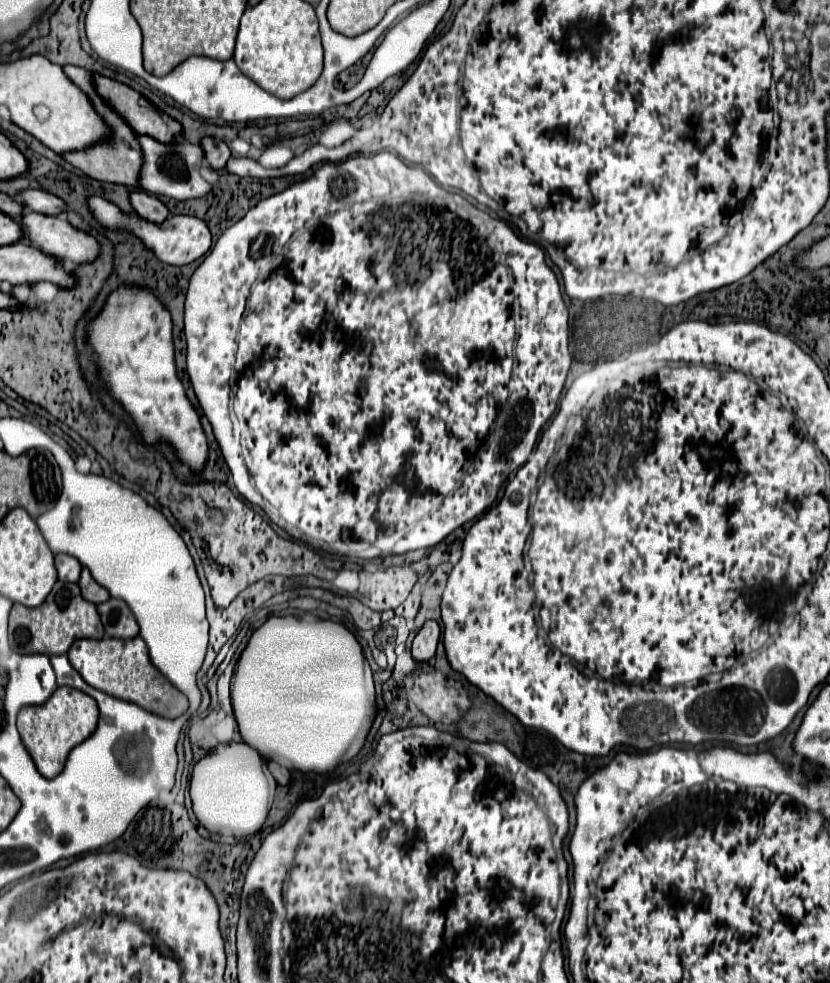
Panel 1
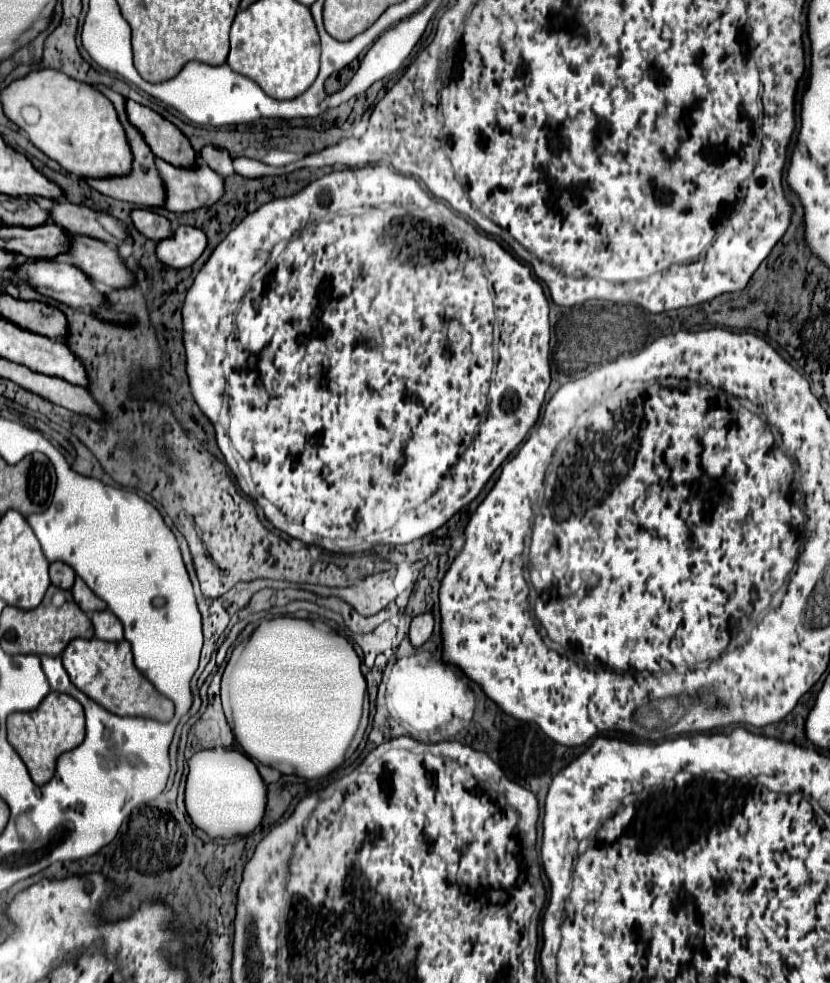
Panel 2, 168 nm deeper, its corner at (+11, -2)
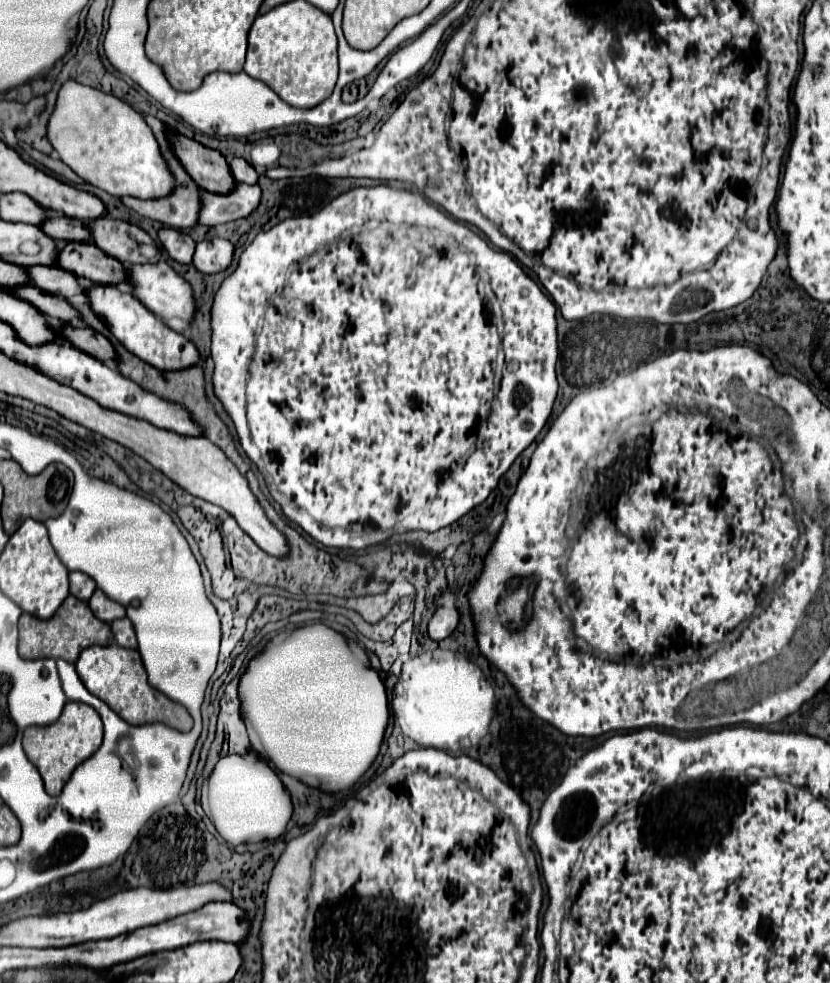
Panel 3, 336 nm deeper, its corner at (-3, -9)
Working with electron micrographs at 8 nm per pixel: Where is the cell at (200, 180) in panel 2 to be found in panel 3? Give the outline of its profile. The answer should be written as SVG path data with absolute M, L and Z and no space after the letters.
M237 183L229 195L201 191L201 209L199 223L215 227L219 223L229 223L241 217L247 217L261 199L259 185Z

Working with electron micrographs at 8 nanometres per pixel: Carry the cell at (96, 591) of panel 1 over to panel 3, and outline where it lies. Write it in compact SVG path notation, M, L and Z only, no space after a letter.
M97 589L97 591L93 593L93 597L89 599L89 607L91 607L91 611L93 611L93 615L95 615L97 619L103 619L103 621L107 621L107 623L111 623L113 619L125 617L125 609L123 609L119 603L111 601L101 589Z

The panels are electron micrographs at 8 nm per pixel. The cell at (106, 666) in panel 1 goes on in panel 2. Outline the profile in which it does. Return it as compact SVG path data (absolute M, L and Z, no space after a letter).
M75 638L63 650L61 658L71 682L105 710L117 716L143 716L159 722L169 722L173 718L173 702L159 694L153 684L135 668L131 644L127 640L105 642L99 638Z

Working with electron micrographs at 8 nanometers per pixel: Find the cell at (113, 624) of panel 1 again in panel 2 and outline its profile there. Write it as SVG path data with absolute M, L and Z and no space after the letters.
M101 610L91 614L91 622L95 626L95 636L99 640L109 640L109 642L119 642L123 640L123 624L111 610Z

